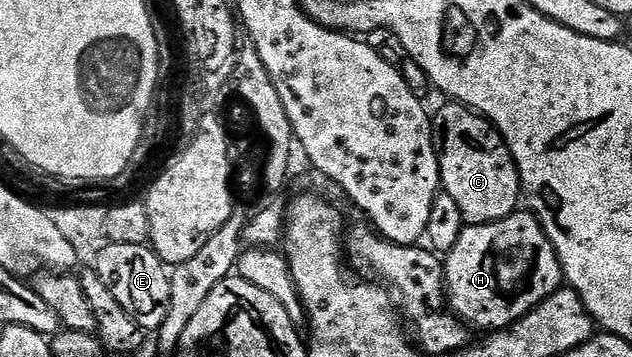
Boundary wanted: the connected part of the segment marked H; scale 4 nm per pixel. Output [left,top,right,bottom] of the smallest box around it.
[445,210,564,330]

